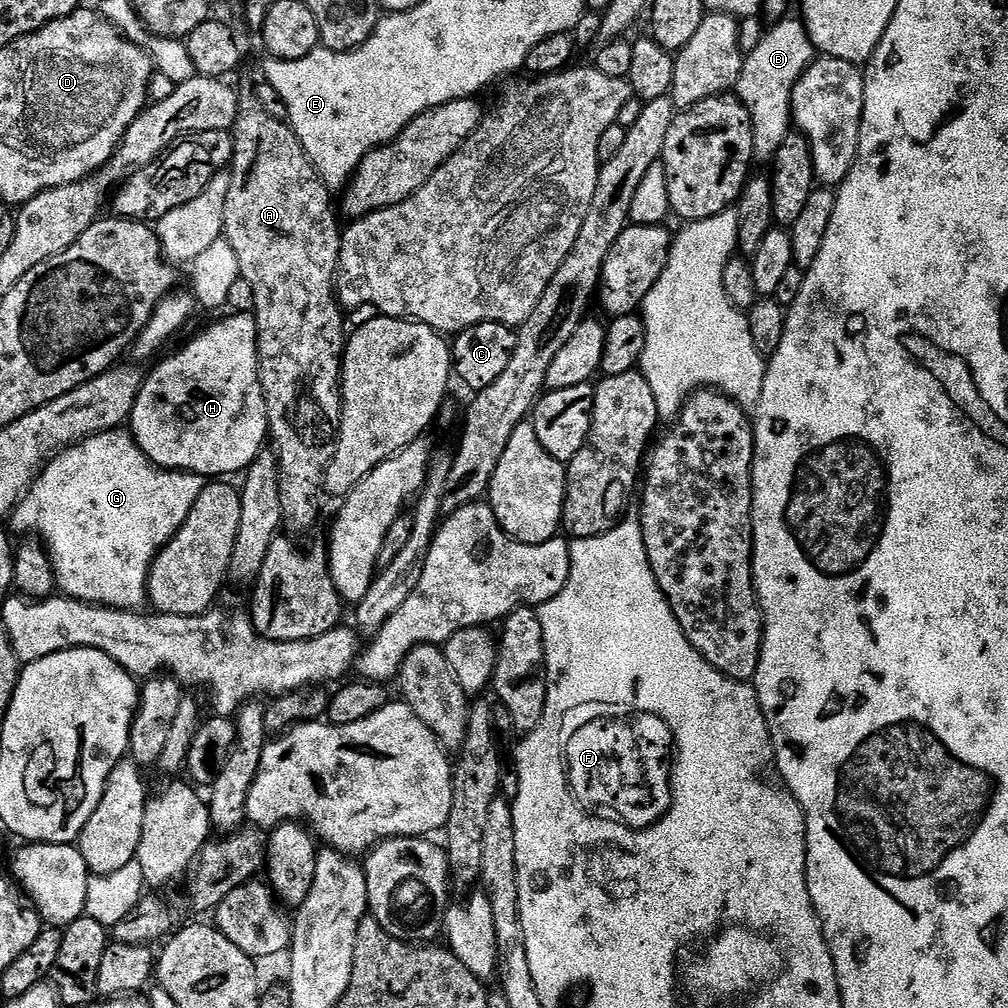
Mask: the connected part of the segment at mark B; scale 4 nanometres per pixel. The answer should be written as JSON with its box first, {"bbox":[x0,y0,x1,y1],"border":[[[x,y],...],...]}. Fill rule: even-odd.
{"bbox":[734,18,816,154],"border":[[[784,18],[775,23],[764,34],[755,50],[743,57],[734,85],[737,99],[749,117],[754,119],[753,145],[757,151],[760,149],[768,152],[767,154],[774,154],[785,136],[789,135],[792,124],[791,88],[812,63],[816,54],[803,23],[799,19],[790,19]],[[756,118],[760,120],[757,121]]]}

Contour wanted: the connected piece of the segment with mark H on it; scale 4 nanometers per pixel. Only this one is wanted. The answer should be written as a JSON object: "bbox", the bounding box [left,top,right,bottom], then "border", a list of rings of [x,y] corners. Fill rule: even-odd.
{"bbox":[130,312,269,478],"border":[[[240,312],[210,325],[181,352],[166,357],[152,373],[149,371],[132,407],[130,431],[141,452],[157,468],[194,472],[205,478],[228,478],[231,472],[240,474],[248,469],[269,439],[268,411],[256,359],[255,315]]]}

